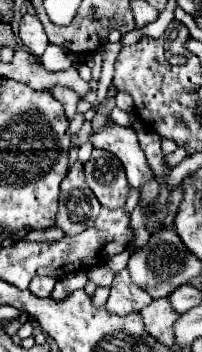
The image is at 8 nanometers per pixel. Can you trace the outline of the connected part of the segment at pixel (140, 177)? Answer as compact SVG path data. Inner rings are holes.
M104 126L98 132L92 134L90 142L94 144L94 148L102 148L112 152L124 166L126 170L126 178L128 184L134 190L142 190L142 186L154 178L148 160L140 148L140 144L136 144L136 134L132 132L132 128L124 128L124 126Z

